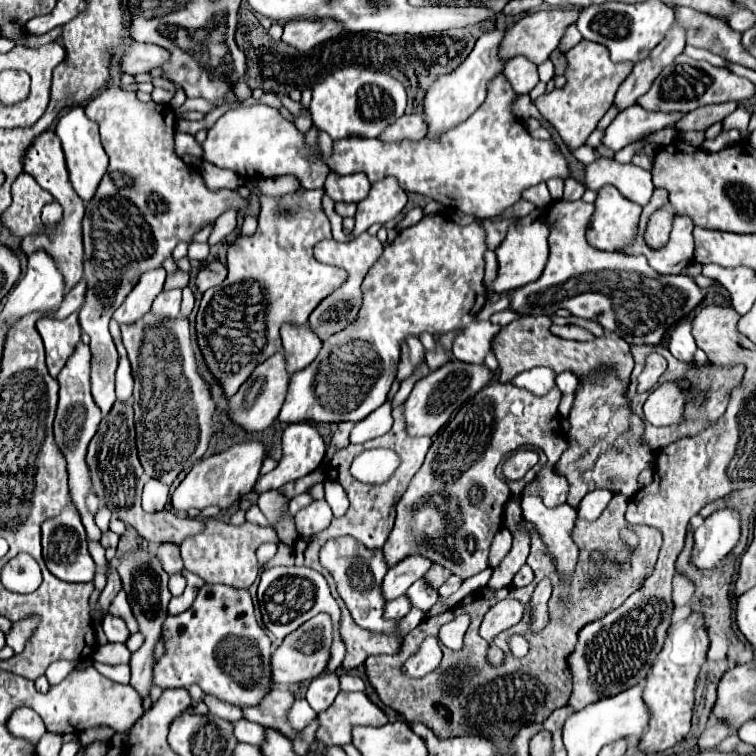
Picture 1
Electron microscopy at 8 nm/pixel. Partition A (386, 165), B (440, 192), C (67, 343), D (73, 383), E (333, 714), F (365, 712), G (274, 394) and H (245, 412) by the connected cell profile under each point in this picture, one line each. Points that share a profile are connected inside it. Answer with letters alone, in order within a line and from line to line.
A B
C
D
E F
G H

